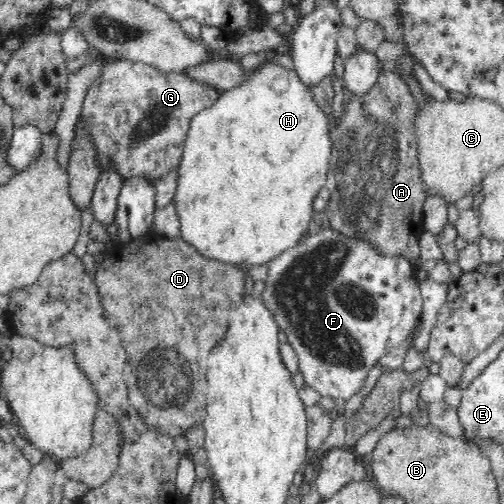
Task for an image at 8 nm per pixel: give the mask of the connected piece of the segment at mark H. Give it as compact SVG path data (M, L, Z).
M264 61L258 68L248 72L242 80L228 90L219 91L219 96L212 106L195 114L188 124L187 139L183 144L183 155L179 162L179 179L177 180L176 206L181 222L181 236L193 244L204 257L220 262L240 264L263 264L278 256L281 252L296 246L301 240L302 233L307 230L314 214L313 202L320 193L320 189L327 182L328 171L332 158L332 139L330 120L322 106L314 100L311 85L303 80L294 68L284 68L278 62Z

